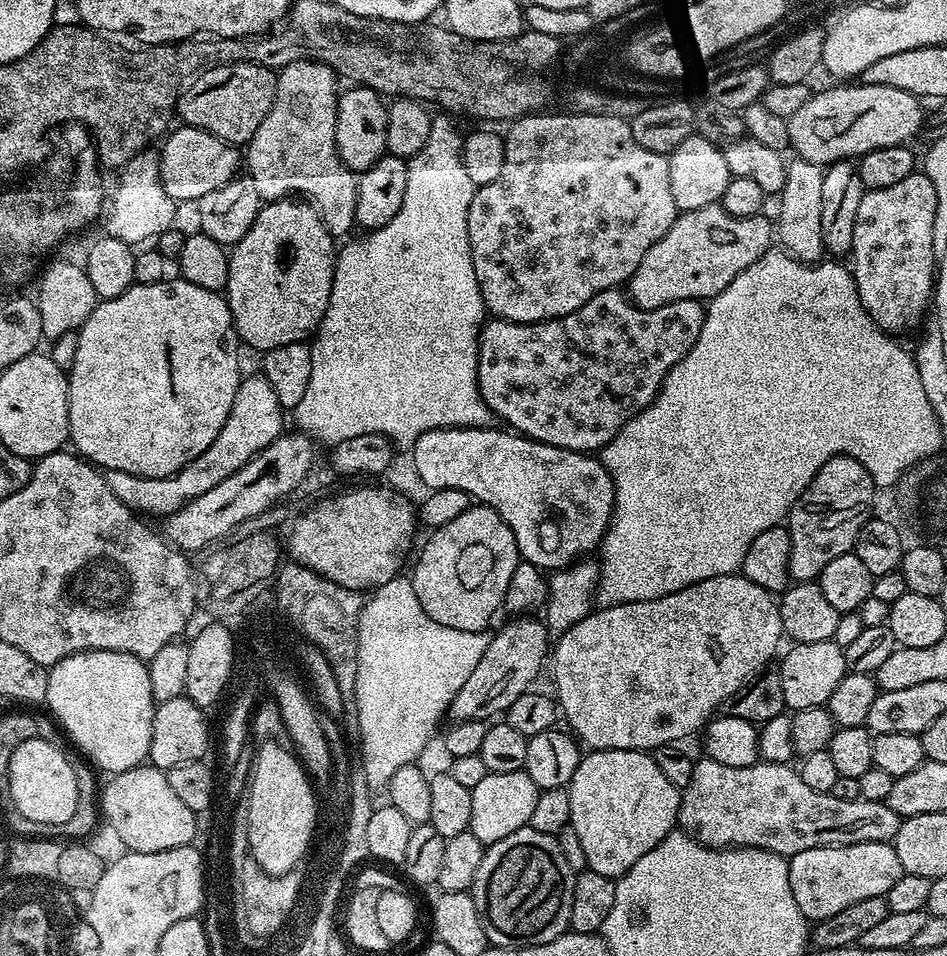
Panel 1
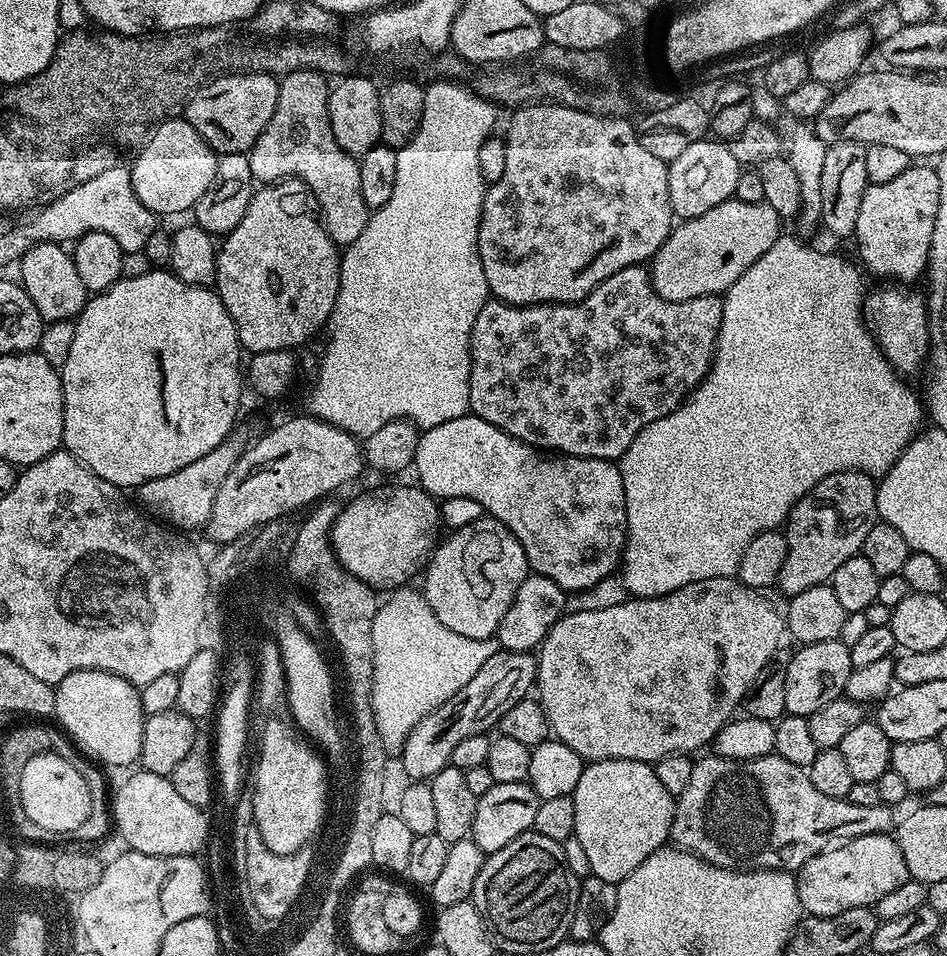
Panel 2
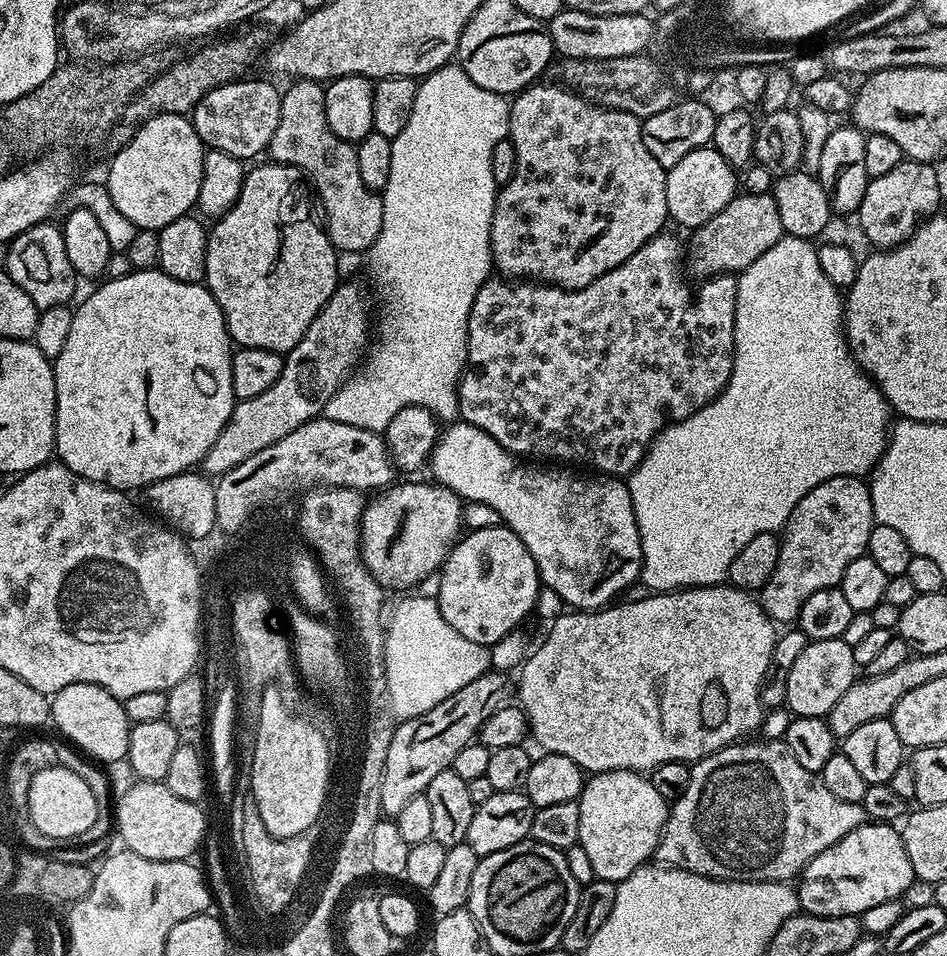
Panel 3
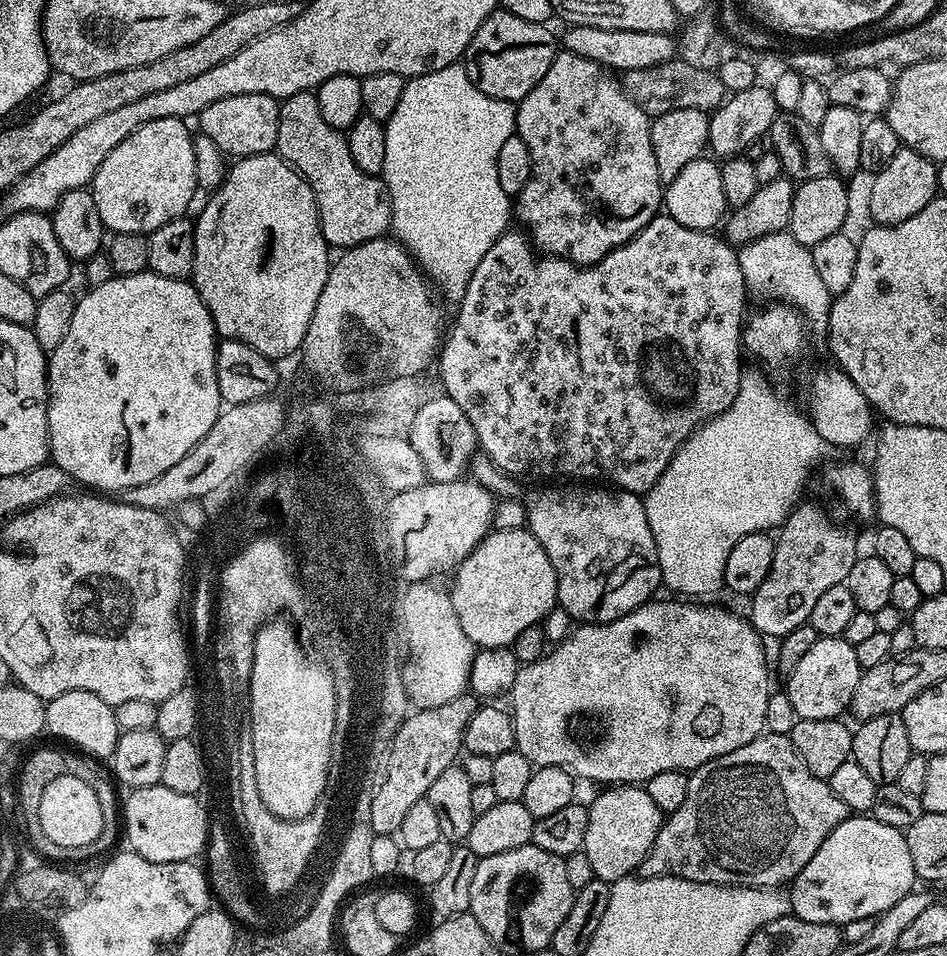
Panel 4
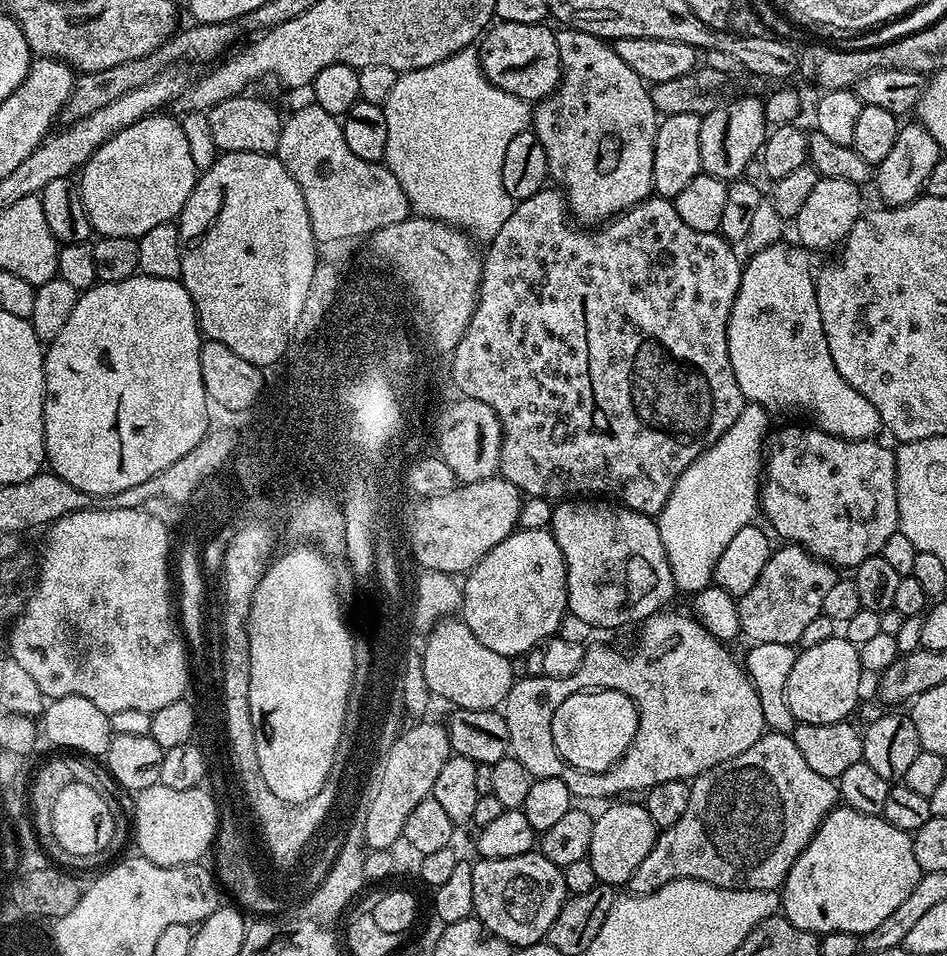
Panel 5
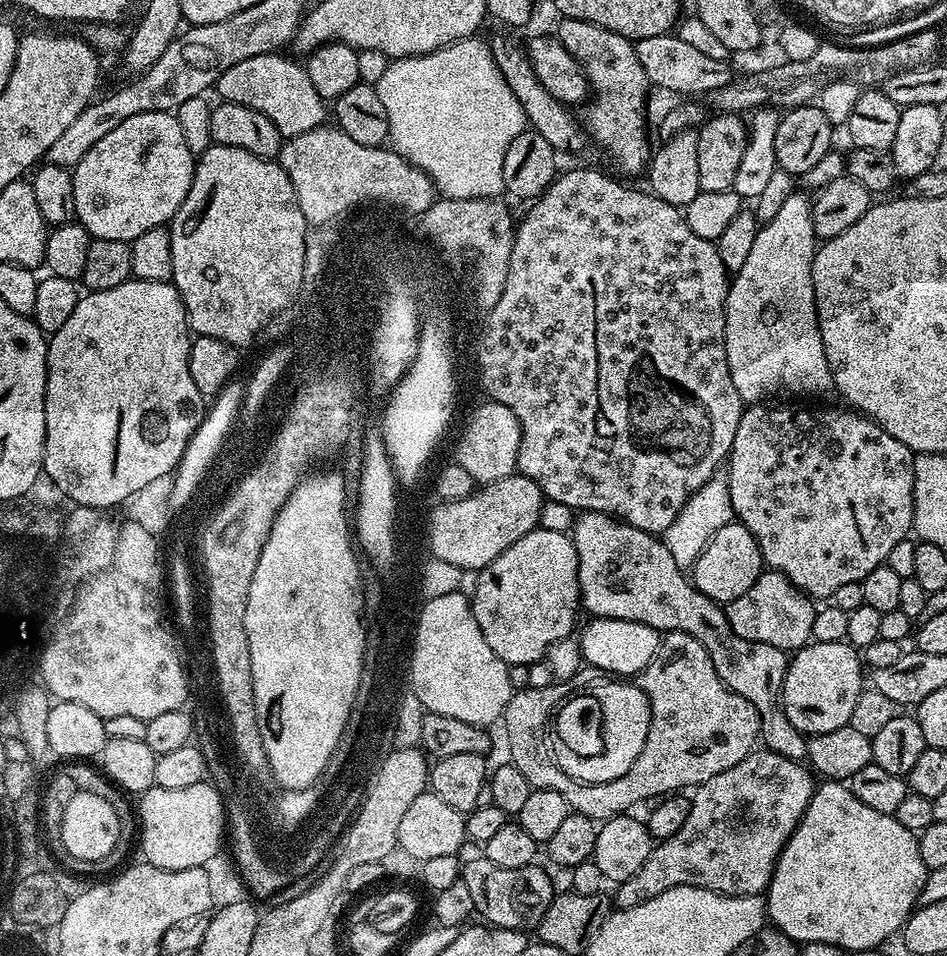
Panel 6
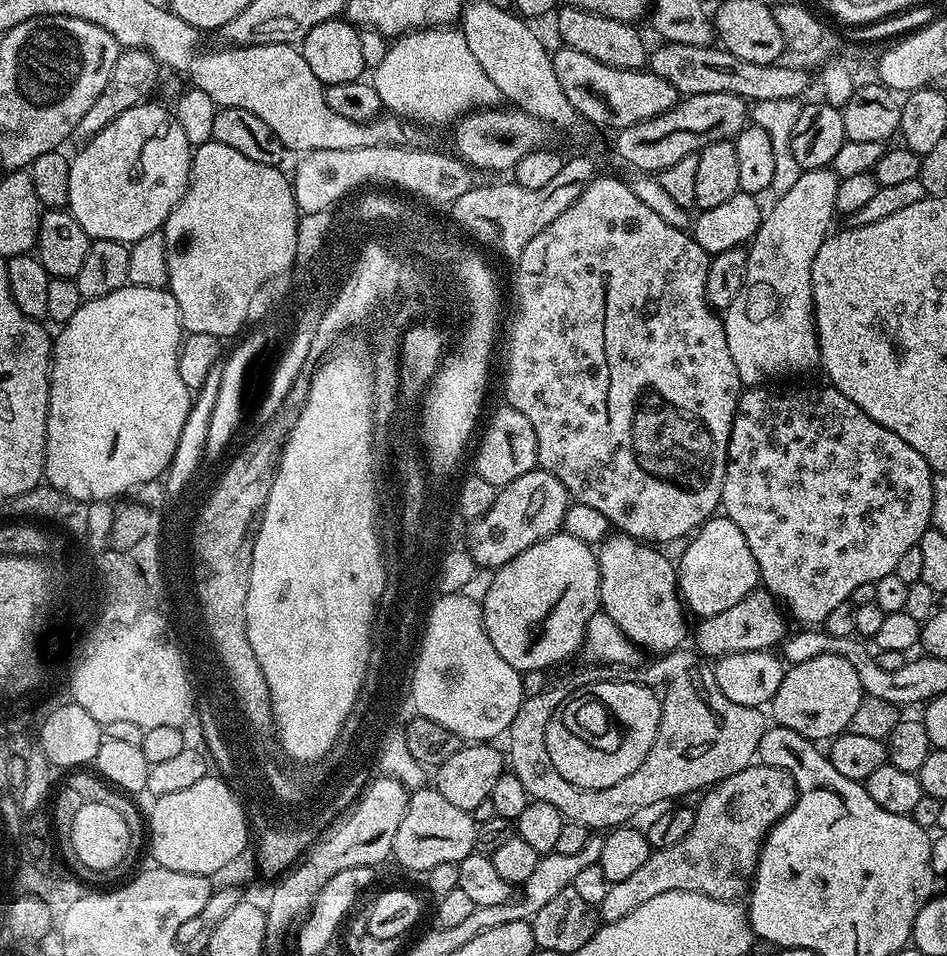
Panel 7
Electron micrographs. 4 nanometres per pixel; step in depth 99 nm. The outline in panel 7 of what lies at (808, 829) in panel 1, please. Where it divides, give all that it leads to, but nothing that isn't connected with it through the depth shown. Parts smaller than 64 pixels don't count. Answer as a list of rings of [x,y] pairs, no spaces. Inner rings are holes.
[[[753,762],[730,774],[730,778],[713,784],[700,798],[700,804],[695,805],[694,827],[682,842],[655,849],[637,872],[629,874],[622,882],[608,885],[606,898],[602,898],[598,906],[603,923],[618,922],[618,918],[626,918],[626,914],[650,902],[650,898],[667,892],[693,892],[706,894],[706,898],[733,902],[749,895],[756,879],[760,847],[770,829],[796,801],[794,778],[784,768]]]

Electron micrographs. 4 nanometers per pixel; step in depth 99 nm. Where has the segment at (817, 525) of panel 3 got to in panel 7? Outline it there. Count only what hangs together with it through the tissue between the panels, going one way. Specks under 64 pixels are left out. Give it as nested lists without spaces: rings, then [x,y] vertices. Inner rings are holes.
[[[760,586],[755,592],[746,594],[742,602],[722,610],[722,614],[703,617],[697,623],[700,625],[697,628],[695,625],[694,628],[694,636],[696,632],[694,648],[705,658],[719,658],[728,655],[729,652],[772,650],[783,641],[785,636],[789,635],[790,627],[788,628],[787,623],[789,624],[789,621],[786,619],[786,612],[780,601],[770,595],[767,588]]]

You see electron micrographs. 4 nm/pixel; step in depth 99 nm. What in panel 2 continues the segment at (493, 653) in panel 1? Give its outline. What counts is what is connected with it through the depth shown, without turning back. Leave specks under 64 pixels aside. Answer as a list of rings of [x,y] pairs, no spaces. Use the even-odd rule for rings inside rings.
[[[503,650],[486,658],[478,674],[458,690],[445,704],[438,706],[404,739],[398,755],[404,763],[404,772],[412,782],[424,782],[449,767],[454,746],[470,734],[485,734],[500,723],[500,716],[519,700],[533,691],[536,682],[537,657],[532,652],[505,652]]]

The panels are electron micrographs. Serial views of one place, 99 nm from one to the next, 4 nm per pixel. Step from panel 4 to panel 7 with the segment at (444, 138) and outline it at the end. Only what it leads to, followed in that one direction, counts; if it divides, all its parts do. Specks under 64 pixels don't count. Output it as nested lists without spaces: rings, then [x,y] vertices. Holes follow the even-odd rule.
[[[452,26],[422,28],[415,32],[405,32],[403,36],[393,39],[389,43],[386,58],[382,58],[382,62],[378,62],[371,73],[370,82],[378,90],[381,105],[389,113],[408,122],[421,120],[424,124],[451,125],[473,110],[491,108],[499,105],[502,100],[498,87],[490,82],[490,78],[470,52],[463,33]]]

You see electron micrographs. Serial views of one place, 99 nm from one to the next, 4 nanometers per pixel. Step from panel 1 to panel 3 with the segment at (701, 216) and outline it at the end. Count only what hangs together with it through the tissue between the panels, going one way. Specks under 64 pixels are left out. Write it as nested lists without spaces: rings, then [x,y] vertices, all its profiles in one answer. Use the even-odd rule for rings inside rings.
[[[749,192],[738,194],[725,208],[718,210],[718,214],[714,214],[714,218],[710,218],[701,228],[695,229],[695,231],[691,233],[693,248],[690,248],[690,260],[692,256],[692,268],[697,272],[697,277],[700,278],[718,276],[721,274],[739,274],[743,272],[746,266],[750,266],[750,262],[758,262],[758,258],[762,258],[762,254],[766,254],[766,250],[770,250],[770,246],[774,246],[774,242],[778,242],[783,235],[785,235],[785,230],[782,226],[782,218],[778,218],[778,206],[776,205],[776,199],[774,199],[772,195],[750,194]]]

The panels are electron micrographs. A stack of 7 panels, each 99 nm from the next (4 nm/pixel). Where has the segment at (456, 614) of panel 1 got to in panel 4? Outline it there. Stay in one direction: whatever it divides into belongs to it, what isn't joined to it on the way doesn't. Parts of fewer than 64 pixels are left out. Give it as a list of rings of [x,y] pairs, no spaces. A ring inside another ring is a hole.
[[[527,527],[489,531],[476,549],[460,563],[458,580],[450,585],[454,614],[477,649],[507,648],[527,628],[544,620],[557,607],[558,582],[554,566],[538,538]]]

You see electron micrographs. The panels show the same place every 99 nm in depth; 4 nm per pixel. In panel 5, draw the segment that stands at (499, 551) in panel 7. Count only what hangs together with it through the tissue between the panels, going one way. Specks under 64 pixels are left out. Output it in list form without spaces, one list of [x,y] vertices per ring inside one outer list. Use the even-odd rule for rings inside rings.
[[[497,474],[490,477],[489,480],[479,480],[478,482],[470,482],[469,484],[460,484],[455,492],[450,496],[443,496],[439,500],[434,500],[431,505],[424,508],[422,513],[421,526],[423,531],[418,534],[418,551],[419,555],[426,560],[427,565],[431,565],[432,568],[441,568],[443,572],[448,573],[451,569],[460,568],[464,572],[471,572],[476,563],[482,559],[490,550],[494,550],[494,546],[498,546],[498,542],[502,542],[511,532],[517,531],[520,522],[520,502],[522,494],[509,480],[504,479],[503,476]]]

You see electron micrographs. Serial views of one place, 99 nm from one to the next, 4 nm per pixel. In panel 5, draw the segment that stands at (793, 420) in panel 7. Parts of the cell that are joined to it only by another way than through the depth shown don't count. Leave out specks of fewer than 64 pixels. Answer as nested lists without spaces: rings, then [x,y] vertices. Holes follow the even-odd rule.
[[[792,422],[789,428],[780,428],[771,433],[766,444],[766,459],[762,464],[762,483],[760,485],[760,512],[768,519],[767,527],[773,533],[777,532],[781,536],[781,541],[790,544],[799,544],[805,548],[811,556],[818,556],[820,559],[833,564],[835,567],[849,566],[855,568],[868,557],[879,555],[882,546],[886,544],[887,538],[898,531],[900,519],[898,518],[898,490],[896,489],[896,454],[890,447],[879,444],[879,439],[871,440],[847,440],[838,438],[834,434],[826,434],[820,428],[803,426],[799,428],[799,423]]]

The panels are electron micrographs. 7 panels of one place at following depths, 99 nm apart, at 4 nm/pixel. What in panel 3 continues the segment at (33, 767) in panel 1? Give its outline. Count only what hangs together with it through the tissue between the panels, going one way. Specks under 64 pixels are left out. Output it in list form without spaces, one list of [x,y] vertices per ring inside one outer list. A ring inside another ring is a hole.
[[[59,762],[34,774],[30,782],[28,809],[34,826],[38,826],[47,837],[56,838],[61,842],[72,840],[75,836],[86,837],[87,831],[94,825],[98,816],[98,802],[94,802],[90,786],[86,786],[86,782],[82,782],[82,778],[74,774],[74,770],[62,767]]]

